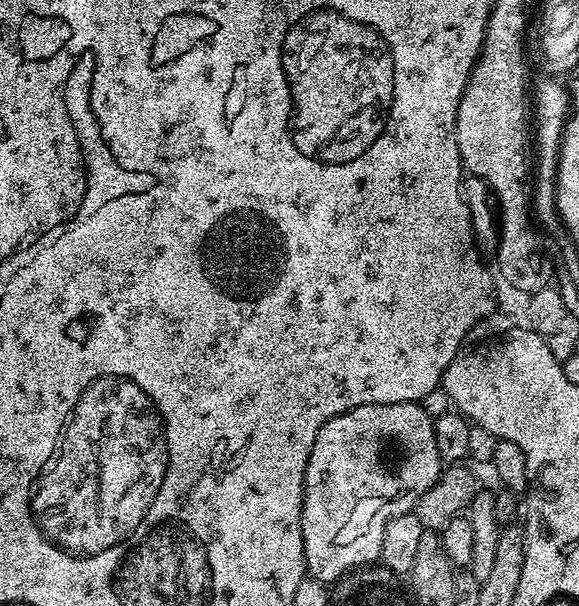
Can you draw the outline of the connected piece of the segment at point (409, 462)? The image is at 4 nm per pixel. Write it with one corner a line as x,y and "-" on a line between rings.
420,402
416,403
372,403
371,405
359,405
347,413
339,413
331,417
319,429
315,437
315,445
311,445
311,455
307,457
307,469
305,470
305,488
303,489
303,505
301,506
301,532
303,533
303,553
305,554
305,569
312,578
320,583
333,585
342,577
348,576
354,569
364,568
366,565
376,564
381,557
383,545
383,529
387,516
392,511
393,515
402,515
413,511
423,493
435,483
441,476
443,460
439,451
439,445
435,445
435,429
433,428
434,416
425,412

